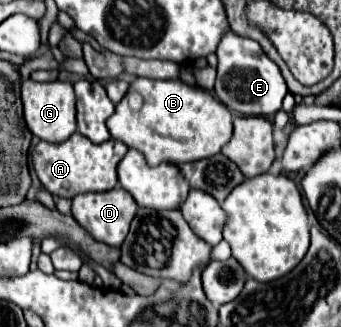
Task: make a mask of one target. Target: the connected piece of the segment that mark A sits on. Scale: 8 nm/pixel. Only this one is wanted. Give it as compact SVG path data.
M74 132L68 140L54 144L54 142L40 142L32 152L34 170L50 194L62 198L74 198L82 192L106 192L116 188L118 176L116 166L128 152L128 146L118 140L106 140L102 144L92 144L86 136Z

